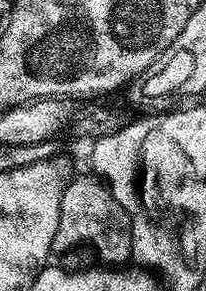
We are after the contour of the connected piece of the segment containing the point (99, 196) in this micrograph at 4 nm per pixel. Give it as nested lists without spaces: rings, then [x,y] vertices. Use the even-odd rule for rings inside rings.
[[[87,173],[67,182],[60,201],[60,225],[56,225],[53,250],[61,253],[78,248],[89,249],[103,259],[106,265],[126,265],[132,259],[132,229],[130,215],[116,201],[103,180]],[[127,262],[127,263],[126,263]]]

